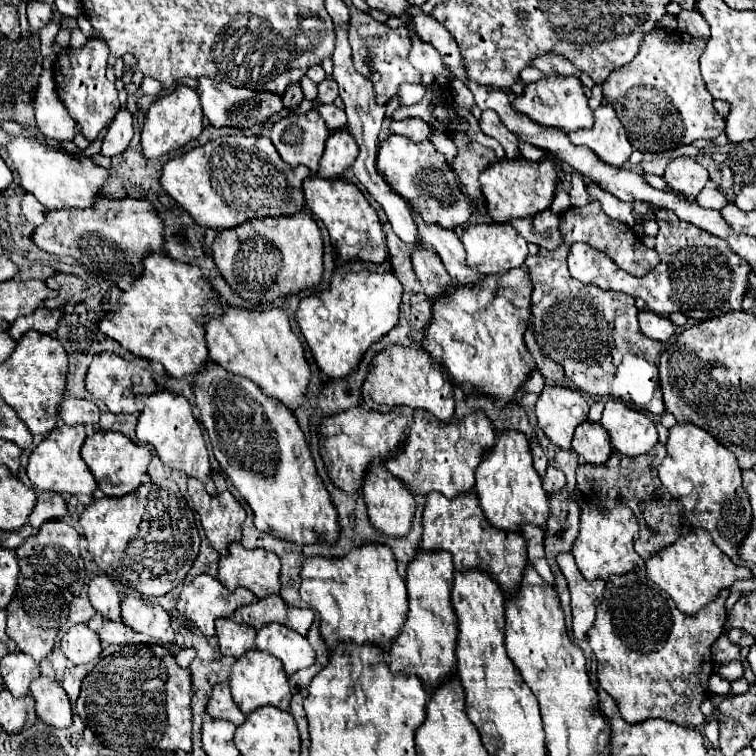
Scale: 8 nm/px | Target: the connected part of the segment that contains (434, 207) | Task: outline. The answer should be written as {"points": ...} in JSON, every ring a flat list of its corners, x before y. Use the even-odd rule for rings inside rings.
{"points":[[390,135,386,141,382,141,378,149,376,167,384,181,394,189,394,193,404,197,410,203,412,211,430,225,456,229,466,225,476,211,476,203,466,199,464,193,458,189,456,173,448,165,446,157,438,153,430,141,414,143,402,135]]}

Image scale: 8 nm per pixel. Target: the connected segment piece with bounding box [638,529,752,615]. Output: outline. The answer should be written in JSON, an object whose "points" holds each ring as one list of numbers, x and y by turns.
{"points":[[694,529,690,535,680,537,670,545,670,549,662,549,658,557,646,561,644,569,638,573,646,575,666,591,684,615,696,615,702,607,714,601,722,589,730,589,736,581,752,579,752,571,748,567,734,565,716,545,712,545,710,535,704,529]]}

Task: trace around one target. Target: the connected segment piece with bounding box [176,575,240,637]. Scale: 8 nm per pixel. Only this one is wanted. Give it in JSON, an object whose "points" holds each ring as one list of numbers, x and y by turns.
{"points":[[198,575,192,579,192,583,182,587,176,609,206,637,212,637,216,633,214,621,218,617,232,617,238,605,240,599,222,587,216,577]]}

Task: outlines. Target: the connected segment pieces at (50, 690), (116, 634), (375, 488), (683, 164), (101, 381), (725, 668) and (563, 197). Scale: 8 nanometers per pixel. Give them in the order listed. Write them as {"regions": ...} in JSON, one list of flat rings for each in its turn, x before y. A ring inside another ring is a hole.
{"regions":[[[38,677,30,685,30,693,36,699,36,715,44,723,64,729,72,725,72,709,66,691,50,677]],[[104,619,103,626,99,630,98,635,103,647,111,644,125,646,132,643,135,632,123,623]],[[374,461,370,465,370,471,366,475,366,481,364,481,364,487,362,487,362,495,364,495,364,501,366,501,366,509,368,509,368,517,370,517,370,523,384,535,388,537,404,537,408,535,410,531,410,523,412,523,412,517,414,517,414,495,408,493,408,489,402,485,402,481,398,481,396,477,392,477,386,469,384,469,384,463,382,461]],[[676,157,668,163,664,179,674,191,682,191,688,199,694,199,710,181,710,175,694,157]],[[104,351,104,353,96,353,90,367,88,367,88,373,86,373,86,389,96,397,100,399,112,413,120,415,120,413,132,413,132,415,140,415,140,411,144,409,144,397,156,393,156,383,150,375,150,371,146,369,140,369,140,367,134,367,132,363,128,363,126,359,110,353,110,351]],[[730,661,730,663,722,665,716,673,718,673,722,679,726,679,726,681,734,681,734,679,742,677,744,669,742,669,742,663,740,663,740,661]],[[558,189,558,191,556,191,556,197,554,197,554,203,552,203,552,211,554,211,556,215,560,215,560,213,566,211,568,207,570,207,570,197,568,197,568,193,562,191,562,189]]]}

